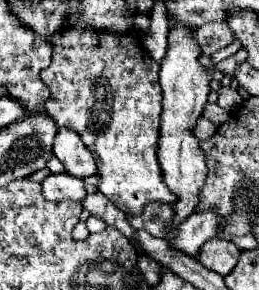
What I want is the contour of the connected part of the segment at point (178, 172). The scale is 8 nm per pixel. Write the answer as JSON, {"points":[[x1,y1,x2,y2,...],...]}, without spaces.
{"points":[[171,26,167,54,165,54,163,62,161,62,161,72,159,72,159,82,161,82,161,88,163,88,163,114,161,114,161,138,159,138,157,158,159,158,161,170,163,170,165,184,169,186,169,190,171,190,173,194,179,196,179,200,173,204,173,208,175,208,175,224,173,224,173,230,175,230,175,226,177,226,181,220,185,220,187,216,191,216,191,214,195,212,195,206,197,206,197,202,199,202,197,194,199,194,199,188,201,188,203,178,205,178,205,158,201,156,199,142,197,142,197,138,193,138,191,128,195,126,195,120,201,116,203,104,207,102,207,96,209,96,209,92,211,92,209,82,211,82,213,74,209,74,201,64,197,64,197,58,199,58,199,56,201,56,201,50,197,48,197,44,193,44,193,40,189,40,189,26]]}

